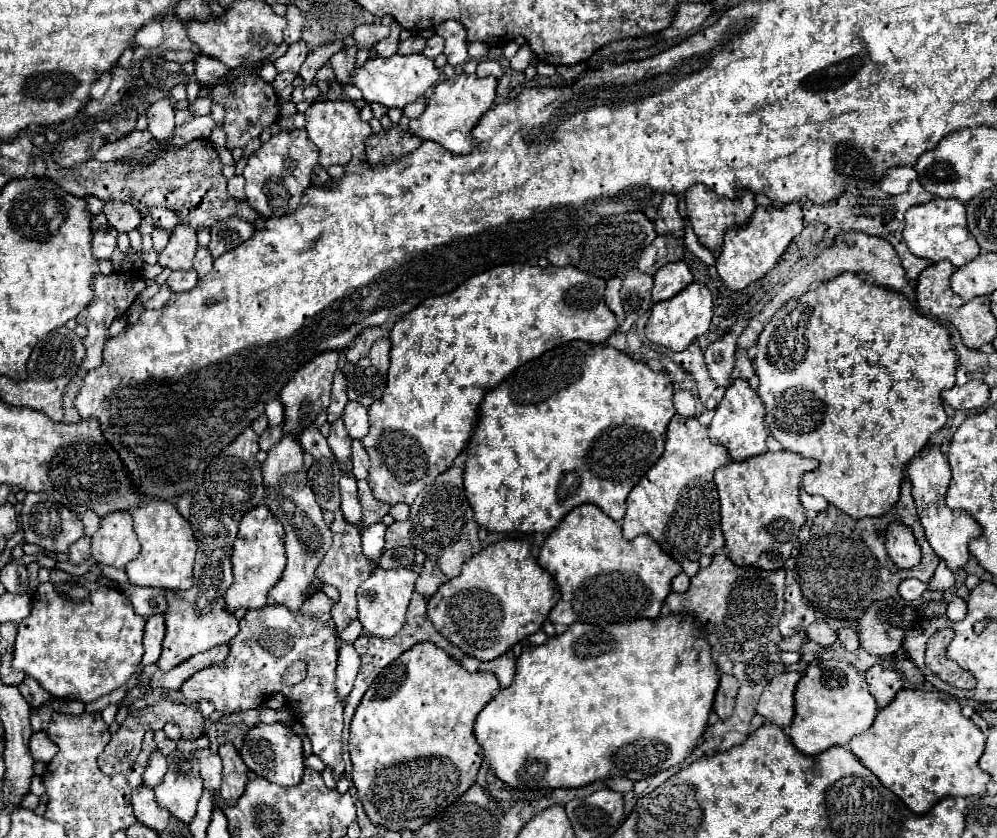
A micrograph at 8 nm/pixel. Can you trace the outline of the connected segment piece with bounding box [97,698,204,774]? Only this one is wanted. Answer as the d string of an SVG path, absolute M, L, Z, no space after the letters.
M166 698L164 702L156 702L154 706L146 706L146 708L140 708L140 710L132 710L126 718L126 722L120 726L120 730L112 736L112 740L108 742L108 746L104 748L104 752L98 756L97 763L102 774L116 774L116 772L126 772L134 761L138 752L140 752L140 744L142 744L142 738L144 738L144 732L154 728L154 730L160 730L166 722L172 722L176 726L180 726L182 730L182 738L186 740L196 740L202 736L204 732L204 718L198 710L194 710L192 706L188 704L182 704L182 702L174 702L170 698Z

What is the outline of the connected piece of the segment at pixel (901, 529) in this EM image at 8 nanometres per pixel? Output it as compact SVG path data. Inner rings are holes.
M890 524L886 534L888 556L898 564L898 568L912 568L920 562L920 550L914 542L912 532L902 524Z

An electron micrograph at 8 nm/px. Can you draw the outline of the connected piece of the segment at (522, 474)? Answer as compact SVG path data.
M574 340L574 342L562 344L554 350L544 352L536 360L526 362L524 366L514 370L500 386L496 386L494 390L490 390L486 394L486 398L482 400L482 406L480 406L480 422L468 444L468 460L466 460L466 468L464 468L464 490L466 490L468 502L474 510L476 522L480 526L484 526L488 532L550 534L572 508L576 508L580 504L588 504L588 502L596 504L612 520L622 520L624 510L626 510L624 504L626 504L628 492L656 464L656 460L664 452L666 426L668 426L670 418L676 414L674 404L672 404L672 394L674 394L674 386L672 386L672 378L668 376L668 372L664 372L664 370L654 372L646 362L636 362L630 356L626 356L624 352L618 352L616 348L604 346L604 344L596 346L596 344L586 344L586 342Z

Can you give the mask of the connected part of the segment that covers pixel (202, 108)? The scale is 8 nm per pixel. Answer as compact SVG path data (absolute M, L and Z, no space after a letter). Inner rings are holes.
M200 98L194 102L194 106L190 108L194 116L202 116L202 114L210 114L210 108L212 108L212 98Z

